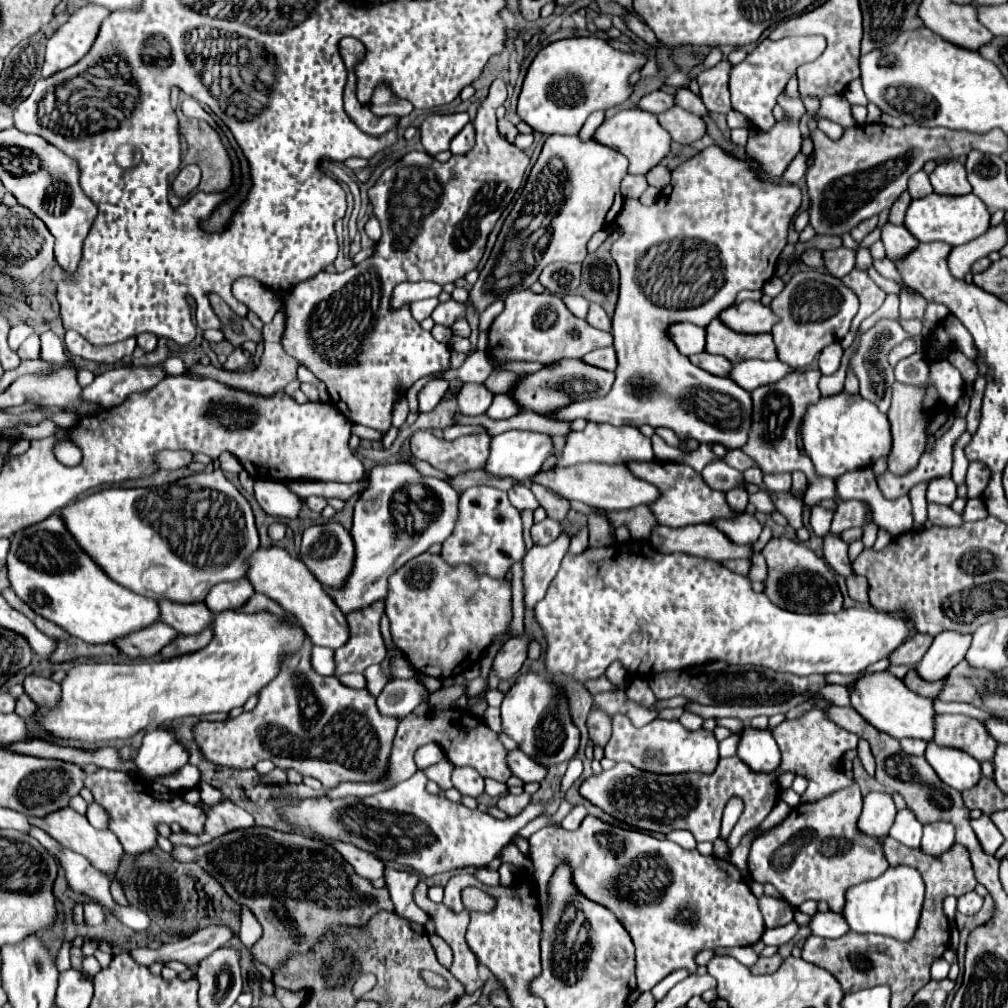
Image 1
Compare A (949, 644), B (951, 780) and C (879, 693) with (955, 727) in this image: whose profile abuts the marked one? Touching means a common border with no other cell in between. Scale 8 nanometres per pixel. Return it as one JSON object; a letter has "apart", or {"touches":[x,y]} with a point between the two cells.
{"A":"apart","B":{"touches":[957,749]},"C":{"touches":[935,727]}}

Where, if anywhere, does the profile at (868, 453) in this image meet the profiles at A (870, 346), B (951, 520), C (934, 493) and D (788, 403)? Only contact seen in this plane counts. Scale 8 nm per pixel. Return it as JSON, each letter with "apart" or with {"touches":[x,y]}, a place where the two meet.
{"A":{"touches":[873,402]},"B":"apart","C":"apart","D":{"touches":[808,407]}}

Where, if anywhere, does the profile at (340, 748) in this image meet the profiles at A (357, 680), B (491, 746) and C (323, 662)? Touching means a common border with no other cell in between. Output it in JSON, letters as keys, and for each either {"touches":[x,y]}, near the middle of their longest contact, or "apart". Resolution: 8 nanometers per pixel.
{"A":{"touches":[348,685]},"B":{"touches":[366,780]},"C":{"touches":[312,666]}}

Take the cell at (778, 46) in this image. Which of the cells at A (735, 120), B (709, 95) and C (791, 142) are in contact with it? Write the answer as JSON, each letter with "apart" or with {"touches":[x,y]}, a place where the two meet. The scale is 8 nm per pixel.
{"A":{"touches":[744,115]},"B":{"touches":[728,88]},"C":{"touches":[764,130]}}

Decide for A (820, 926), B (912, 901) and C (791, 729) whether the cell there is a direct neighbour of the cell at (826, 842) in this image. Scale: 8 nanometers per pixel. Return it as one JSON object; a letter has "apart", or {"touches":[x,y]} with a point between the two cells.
{"A":{"touches":[835,911]},"B":{"touches":[861,883]},"C":{"touches":[828,796]}}

